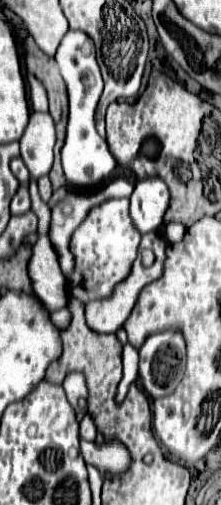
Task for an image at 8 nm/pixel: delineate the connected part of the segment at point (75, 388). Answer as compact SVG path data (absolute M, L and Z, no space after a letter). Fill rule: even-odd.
M70 372L68 376L66 376L66 380L64 380L64 392L66 392L66 396L68 396L68 402L72 404L72 408L74 408L74 412L76 412L76 418L78 418L78 422L84 418L84 414L86 414L86 408L80 408L78 406L78 400L80 398L84 398L84 400L88 400L88 388L86 388L86 382L84 382L84 376L80 374L80 372Z

